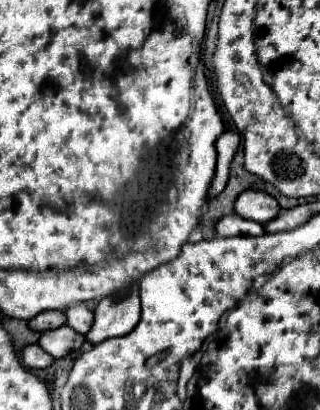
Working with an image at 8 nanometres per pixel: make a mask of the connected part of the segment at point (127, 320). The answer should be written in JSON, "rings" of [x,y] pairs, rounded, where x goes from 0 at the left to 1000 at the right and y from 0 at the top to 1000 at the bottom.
{"rings":[[[434,688],[409,698],[409,717],[397,727],[322,727],[297,756],[297,785],[266,824],[284,839],[309,839],[334,824],[403,815],[441,771],[434,746]]]}

